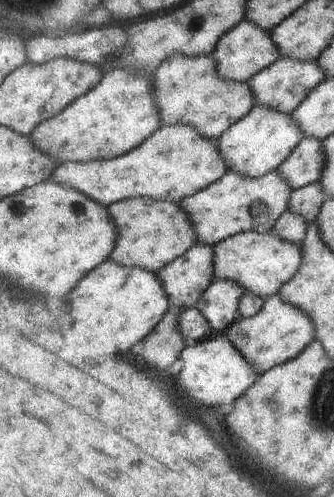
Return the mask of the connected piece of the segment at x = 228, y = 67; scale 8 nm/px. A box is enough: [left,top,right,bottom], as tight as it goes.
[212,20,280,84]

